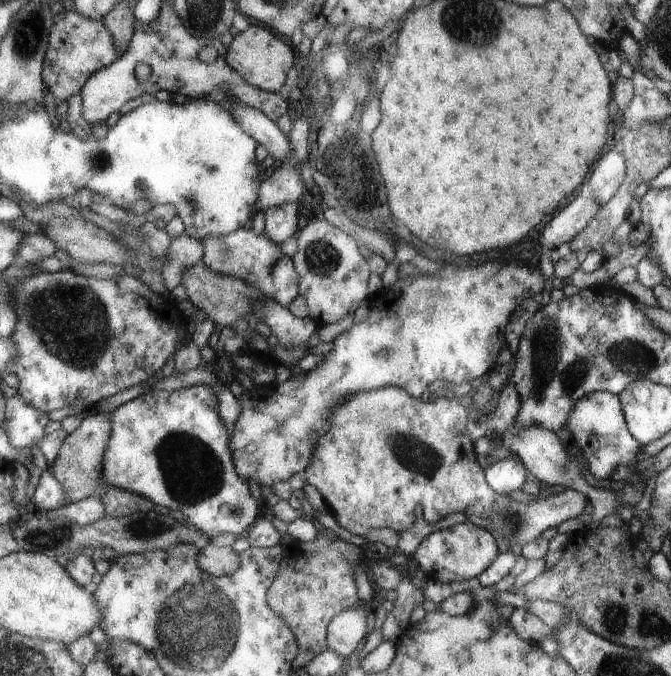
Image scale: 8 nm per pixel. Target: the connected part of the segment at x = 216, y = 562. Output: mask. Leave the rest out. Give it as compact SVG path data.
M208 544L199 551L199 566L216 577L233 574L241 568L241 556L233 547Z

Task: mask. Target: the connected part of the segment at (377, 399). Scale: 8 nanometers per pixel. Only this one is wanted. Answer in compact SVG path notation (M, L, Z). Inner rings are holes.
M489 382L481 383L469 393L471 404L468 407L447 397L423 402L397 386L351 394L339 410L335 410L331 428L314 448L310 465L304 469L304 480L322 495L340 527L362 537L375 529L409 530L417 518L428 524L455 512L485 516L505 508L511 498L507 494L493 492L485 484L484 471L474 454L473 443L465 437L464 431L468 414L478 409L489 409L496 393Z

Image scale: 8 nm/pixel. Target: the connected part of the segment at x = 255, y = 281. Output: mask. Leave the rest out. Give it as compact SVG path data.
M250 224L231 232L231 234L227 234L227 236L205 238L205 240L201 240L201 244L203 244L203 260L200 261L201 264L209 266L211 270L215 270L219 274L234 276L251 285L263 286L270 283L273 268L283 258L281 244L271 242L271 238L265 232L255 234Z

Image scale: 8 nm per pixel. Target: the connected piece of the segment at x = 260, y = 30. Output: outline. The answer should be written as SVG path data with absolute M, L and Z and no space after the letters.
M253 22L247 30L237 34L227 52L227 64L238 70L244 80L257 88L275 93L287 82L287 76L297 60L297 50L288 39L257 22Z

